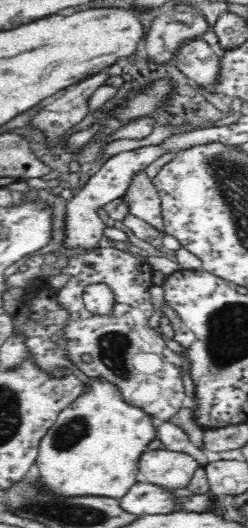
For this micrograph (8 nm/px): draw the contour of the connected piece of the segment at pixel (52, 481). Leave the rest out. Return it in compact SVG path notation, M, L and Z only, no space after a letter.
M87 376L83 392L58 414L57 420L41 439L39 455L34 462L39 468L38 482L46 490L61 496L109 496L120 499L136 483L140 456L157 439L152 416L142 408L129 404L119 387L102 376Z

